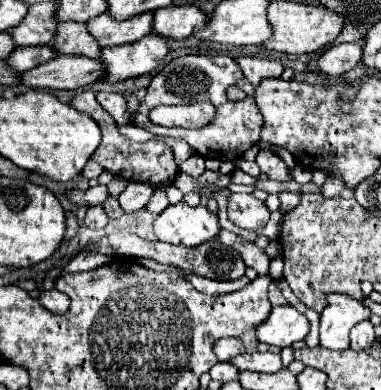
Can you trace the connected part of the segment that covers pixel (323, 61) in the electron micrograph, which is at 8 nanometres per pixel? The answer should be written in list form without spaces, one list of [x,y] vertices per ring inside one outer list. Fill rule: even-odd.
[[[339,44],[323,52],[317,60],[317,72],[323,76],[341,76],[361,62],[359,44]]]

